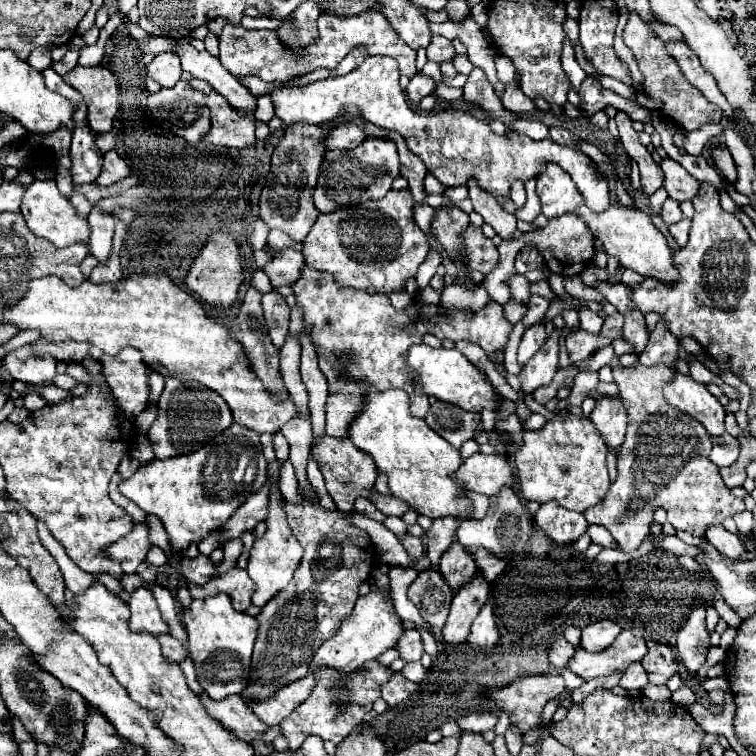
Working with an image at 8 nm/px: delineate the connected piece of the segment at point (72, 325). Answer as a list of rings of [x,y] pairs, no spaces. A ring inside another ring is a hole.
[[[50,275],[42,279],[30,281],[28,293],[14,305],[4,309],[4,317],[14,323],[18,329],[38,329],[42,335],[54,343],[60,341],[90,341],[100,347],[106,355],[118,355],[124,347],[136,347],[142,351],[142,357],[148,361],[152,371],[162,373],[164,377],[176,377],[186,381],[198,381],[208,389],[216,391],[228,405],[238,425],[254,429],[258,433],[276,433],[284,423],[298,415],[294,401],[288,397],[284,401],[274,401],[270,391],[262,385],[258,375],[254,373],[242,343],[228,335],[228,329],[222,323],[216,323],[208,317],[204,305],[192,293],[180,289],[166,275],[130,275],[116,283],[94,285],[92,281],[84,281],[80,287],[72,289],[62,279]]]

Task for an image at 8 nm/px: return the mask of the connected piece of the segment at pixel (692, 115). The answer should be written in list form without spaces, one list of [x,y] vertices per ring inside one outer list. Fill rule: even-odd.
[[[630,13],[626,29],[624,29],[624,43],[632,49],[632,53],[636,55],[636,61],[640,65],[642,75],[646,75],[644,79],[644,93],[650,95],[652,99],[662,101],[662,115],[670,117],[670,121],[684,129],[684,131],[694,131],[706,123],[720,123],[722,119],[722,109],[716,107],[714,103],[710,103],[694,85],[688,83],[688,79],[682,75],[676,59],[672,55],[668,55],[666,51],[666,43],[656,37],[656,33],[648,27],[648,23],[644,23],[640,19],[638,13]]]

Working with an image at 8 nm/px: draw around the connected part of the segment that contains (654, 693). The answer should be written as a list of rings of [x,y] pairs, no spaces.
[[[648,685],[648,687],[644,687],[644,689],[642,689],[642,695],[650,697],[652,701],[668,701],[672,693],[668,691],[668,687],[656,687],[656,685]]]

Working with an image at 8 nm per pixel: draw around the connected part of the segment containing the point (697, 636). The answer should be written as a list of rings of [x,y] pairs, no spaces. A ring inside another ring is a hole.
[[[694,607],[678,633],[678,657],[690,673],[698,673],[698,669],[706,663],[706,653],[712,647],[710,635],[706,631],[706,607]]]

